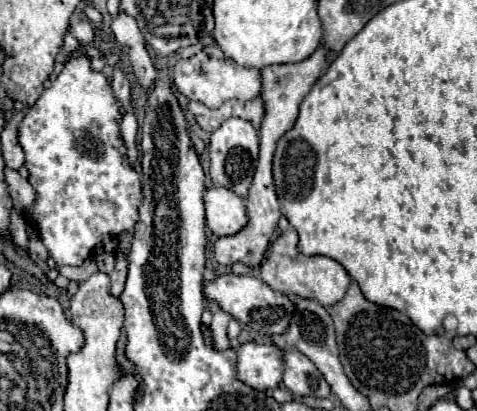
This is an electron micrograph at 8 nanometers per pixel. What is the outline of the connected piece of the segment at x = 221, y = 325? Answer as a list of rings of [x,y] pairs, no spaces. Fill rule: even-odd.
[[[209,304],[209,308],[213,310],[213,322],[211,322],[211,332],[213,332],[213,342],[217,350],[225,350],[229,348],[229,338],[227,338],[227,324],[231,320],[229,314],[221,312],[215,304]]]

